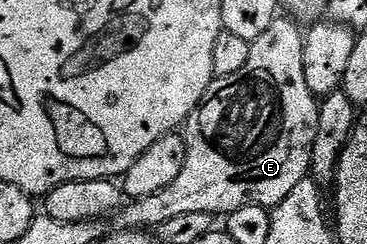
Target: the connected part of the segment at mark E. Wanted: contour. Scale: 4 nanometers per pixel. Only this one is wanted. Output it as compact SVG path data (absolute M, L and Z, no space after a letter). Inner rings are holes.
M278 16L262 36L251 43L250 60L246 68L238 72L213 77L208 90L202 96L200 105L186 123L183 131L186 148L186 164L178 180L150 196L125 205L122 210L123 222L132 228L148 228L148 218L156 218L156 228L163 227L160 218L168 214L183 215L180 210L206 212L213 216L227 216L243 206L276 207L294 188L309 177L312 169L314 136L318 136L318 112L320 102L312 94L303 67L303 46L305 31L299 22L288 16Z

